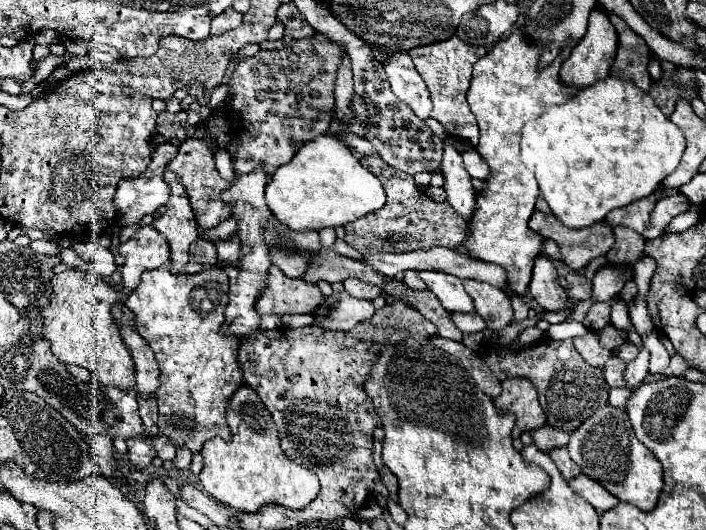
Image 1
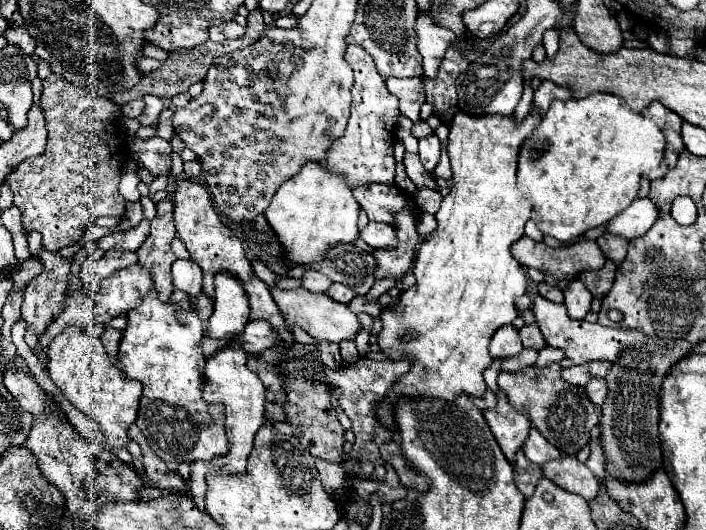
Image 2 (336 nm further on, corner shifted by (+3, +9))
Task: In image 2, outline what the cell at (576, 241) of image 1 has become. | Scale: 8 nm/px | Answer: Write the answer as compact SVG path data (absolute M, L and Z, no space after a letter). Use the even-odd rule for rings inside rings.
M523 236L513 244L511 254L521 266L537 268L557 280L577 276L585 270L599 270L605 264L605 256L593 240L581 240L563 248L549 248L543 242L537 244Z

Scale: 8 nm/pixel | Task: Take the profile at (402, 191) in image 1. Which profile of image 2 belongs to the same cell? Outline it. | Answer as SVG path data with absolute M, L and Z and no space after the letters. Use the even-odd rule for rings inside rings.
M385 184L359 186L353 190L353 196L359 202L359 206L367 212L369 220L389 224L393 224L393 214L409 202L409 196L405 196L403 190Z

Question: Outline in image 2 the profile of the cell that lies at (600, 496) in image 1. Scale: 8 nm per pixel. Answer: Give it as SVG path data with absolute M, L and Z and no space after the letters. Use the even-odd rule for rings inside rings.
M561 456L557 460L551 460L543 464L541 470L547 480L567 492L583 496L585 500L595 500L599 492L599 482L595 474L575 456Z

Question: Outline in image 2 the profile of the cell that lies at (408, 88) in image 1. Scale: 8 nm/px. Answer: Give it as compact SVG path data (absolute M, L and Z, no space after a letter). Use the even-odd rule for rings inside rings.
M387 78L387 90L399 98L399 110L411 122L419 120L419 108L425 102L425 88L421 78Z

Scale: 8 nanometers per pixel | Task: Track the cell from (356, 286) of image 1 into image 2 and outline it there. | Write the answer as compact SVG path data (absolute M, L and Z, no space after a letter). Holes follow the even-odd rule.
M331 284L327 290L327 296L331 296L335 302L349 304L355 298L355 292L351 292L351 288L347 288L345 284Z

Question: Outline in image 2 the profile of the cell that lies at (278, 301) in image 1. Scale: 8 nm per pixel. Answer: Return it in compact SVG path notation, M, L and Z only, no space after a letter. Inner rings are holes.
M271 288L271 294L273 294L273 300L277 302L283 318L287 320L287 324L301 326L319 342L339 344L343 340L355 340L357 332L361 330L359 318L347 306L335 304L327 294L315 294L315 292L309 292L305 288L295 288L295 290Z

